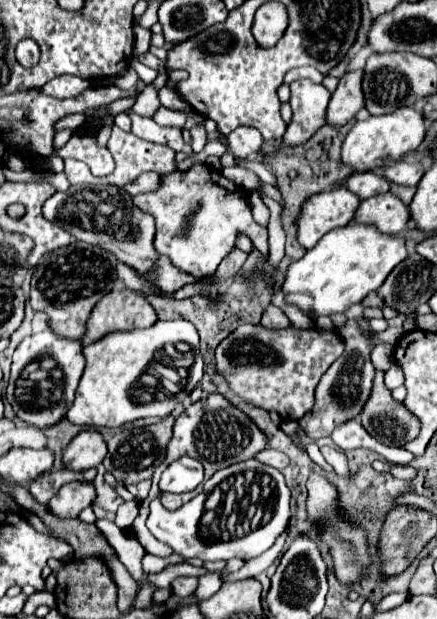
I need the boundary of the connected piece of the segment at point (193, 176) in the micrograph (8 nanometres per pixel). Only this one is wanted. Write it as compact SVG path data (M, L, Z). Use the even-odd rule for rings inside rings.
M195 165L189 171L161 177L161 187L155 193L135 195L133 203L155 219L155 251L167 257L177 269L191 273L191 277L205 277L215 273L223 257L235 247L235 237L241 231L267 255L267 231L253 221L245 195L245 189L227 181L213 167Z

